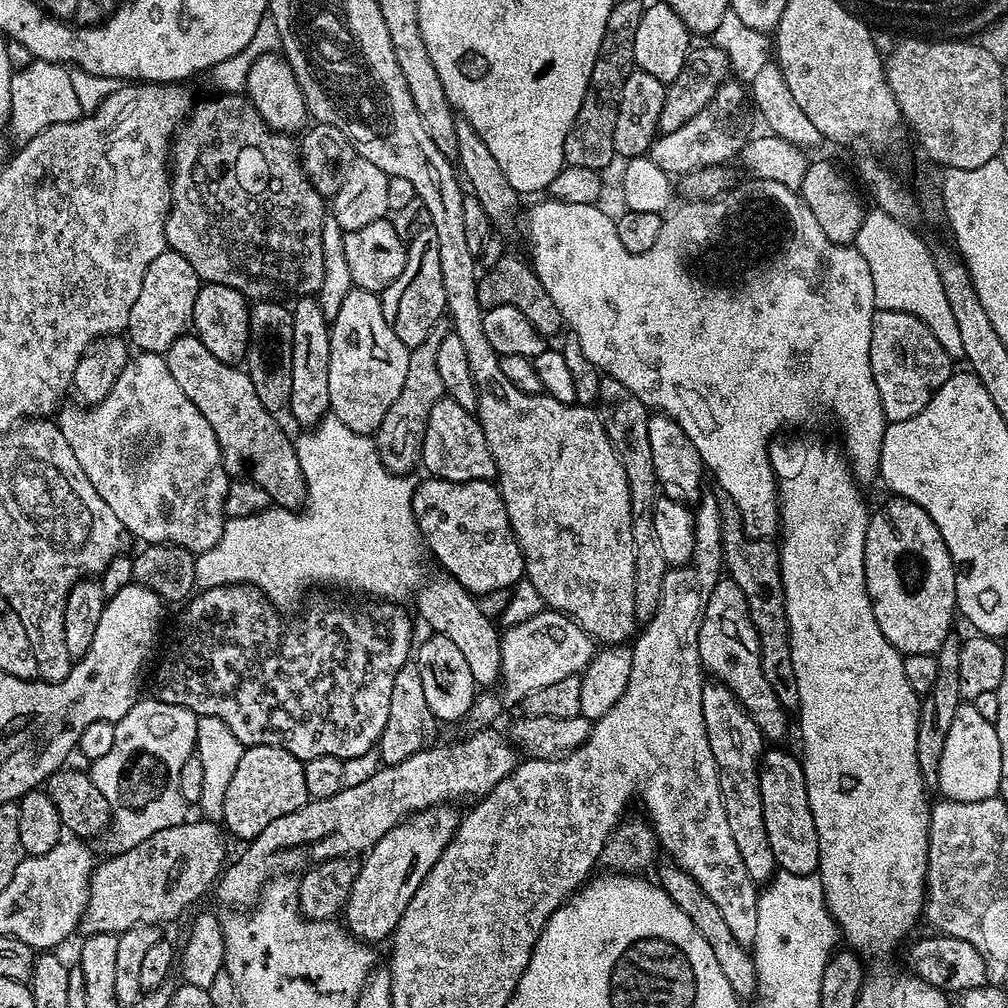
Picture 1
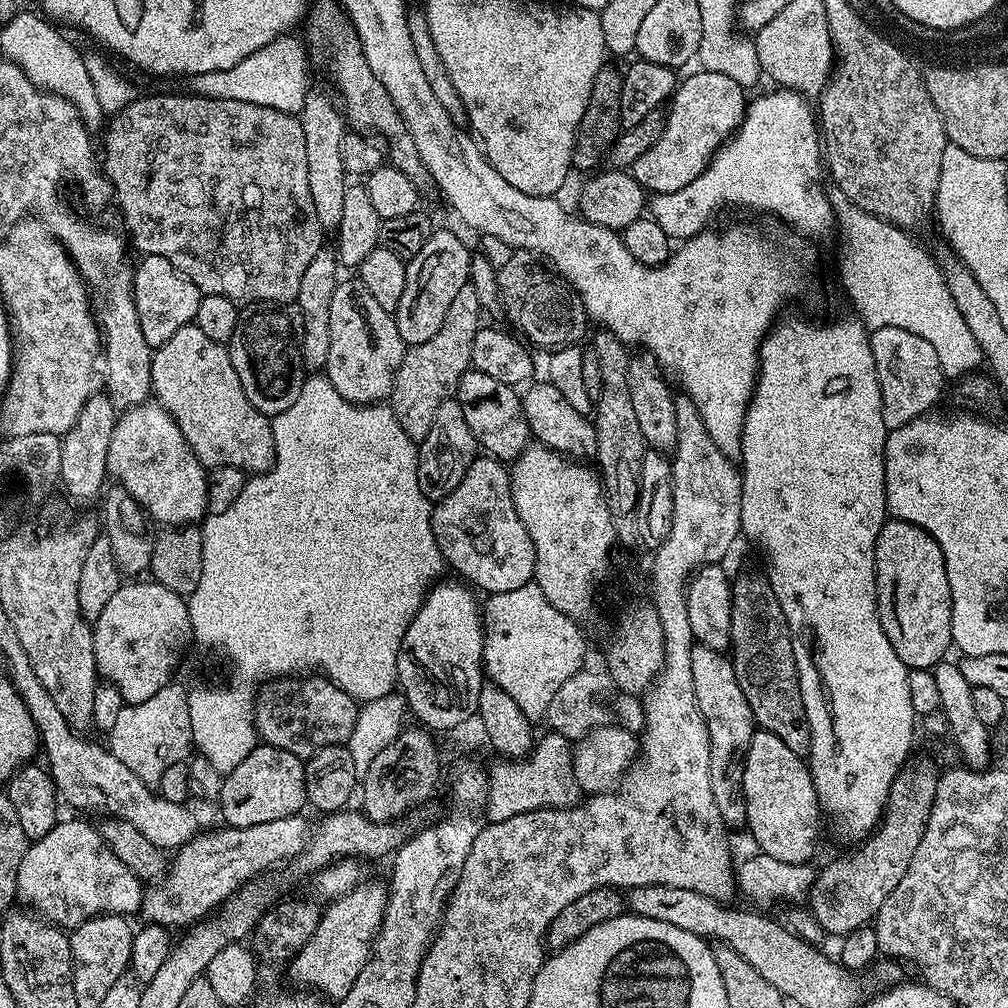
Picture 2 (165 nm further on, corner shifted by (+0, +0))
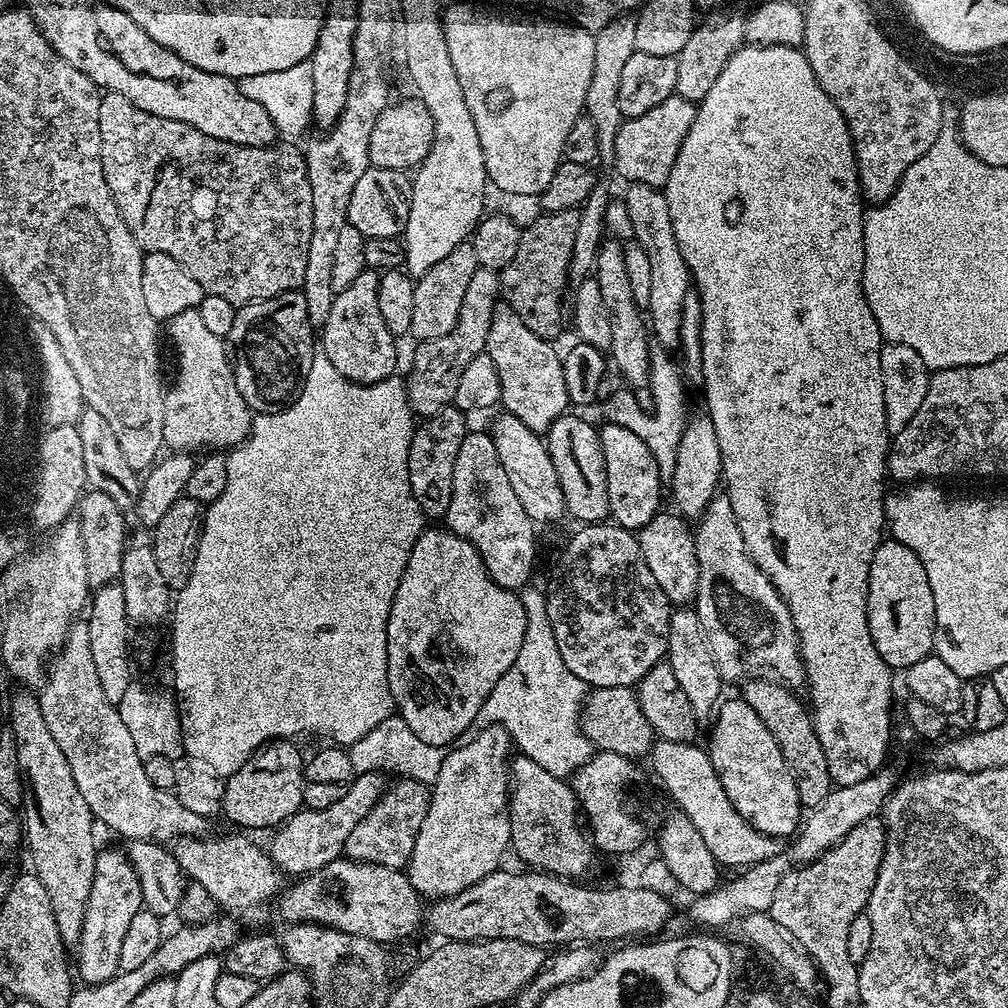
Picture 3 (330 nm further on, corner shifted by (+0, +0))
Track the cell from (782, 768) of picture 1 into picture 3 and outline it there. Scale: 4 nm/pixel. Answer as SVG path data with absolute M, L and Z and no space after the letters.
M742 698L725 699L717 707L711 721L712 737L706 743L706 751L714 770L720 775L722 788L730 802L756 831L764 836L777 838L795 837L802 823L802 805L798 798L798 786L782 750L766 730L766 722L750 710Z

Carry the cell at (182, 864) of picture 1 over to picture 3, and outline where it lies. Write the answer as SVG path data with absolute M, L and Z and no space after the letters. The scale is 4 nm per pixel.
M361 772L356 781L346 790L343 798L338 798L334 806L329 808L304 808L295 812L290 819L285 820L271 833L272 848L270 855L276 867L281 873L292 875L292 878L309 876L311 872L322 870L330 862L341 859L344 856L346 838L354 831L354 826L374 810L374 806L380 801L386 791L385 773Z

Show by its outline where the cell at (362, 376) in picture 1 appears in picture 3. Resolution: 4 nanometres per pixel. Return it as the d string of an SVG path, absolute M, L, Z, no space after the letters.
M366 270L336 294L334 306L330 306L330 318L322 325L324 344L322 350L326 358L348 380L356 384L373 384L382 382L393 375L396 369L397 337L386 330L386 321L382 318L382 310L378 310L378 282L380 273Z

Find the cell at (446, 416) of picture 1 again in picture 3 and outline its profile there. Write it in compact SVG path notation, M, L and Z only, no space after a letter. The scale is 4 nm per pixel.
M449 406L415 425L408 455L410 490L414 490L414 498L418 498L418 506L425 517L444 518L450 510L450 494L454 494L454 461L458 459L462 438L470 431L470 425L464 420L467 420L465 413Z

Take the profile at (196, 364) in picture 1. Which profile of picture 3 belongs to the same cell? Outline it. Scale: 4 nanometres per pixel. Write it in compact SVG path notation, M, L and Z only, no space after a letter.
M191 308L190 310L182 310L182 314L174 314L174 318L167 321L168 336L172 339L172 344L176 347L176 381L164 393L164 409L162 410L162 434L164 435L164 443L169 449L178 452L187 452L189 450L197 450L196 448L208 448L204 450L231 450L243 440L248 439L250 430L252 429L253 411L248 407L247 402L242 398L242 394L236 385L236 376L232 373L232 362L230 359L229 349L226 347L225 341L218 334L211 332L204 325L202 314L199 308Z

